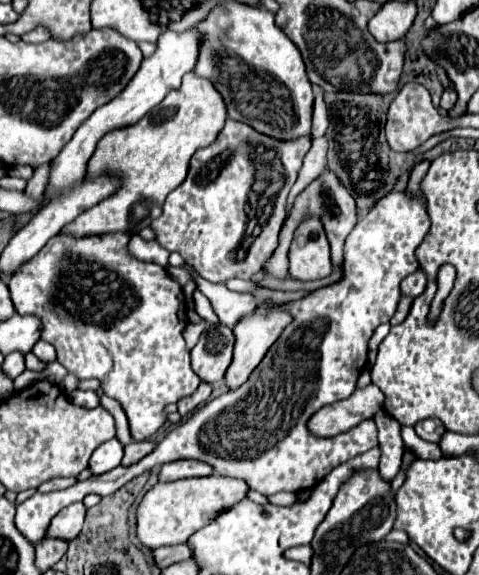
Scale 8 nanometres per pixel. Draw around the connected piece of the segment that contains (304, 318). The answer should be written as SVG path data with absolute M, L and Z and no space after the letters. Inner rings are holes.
M401 192L387 194L349 234L345 246L345 276L331 286L311 292L303 300L287 304L293 322L269 348L245 384L189 414L179 428L171 430L167 438L137 464L127 468L117 466L107 474L75 482L65 490L49 494L35 492L17 504L17 530L31 544L37 544L45 538L51 518L65 506L83 500L87 494L109 496L145 470L181 458L207 462L215 468L215 474L243 478L251 490L271 496L283 490L309 490L339 464L375 448L377 428L373 419L331 438L313 436L307 428L307 420L323 406L343 400L355 390L359 372L367 362L369 338L379 324L395 314L401 296L399 282L419 268L415 248L429 230L425 208L425 200L411 200ZM265 384L267 404L263 400Z

